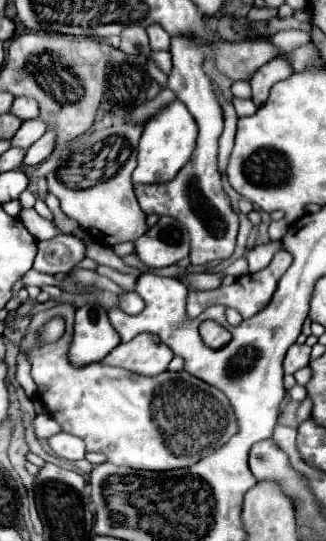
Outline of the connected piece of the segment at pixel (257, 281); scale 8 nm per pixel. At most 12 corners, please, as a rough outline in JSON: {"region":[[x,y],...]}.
{"region":[[280,249],[266,269],[238,277],[232,287],[190,291],[186,317],[222,303],[244,319],[268,305],[292,263]]}

